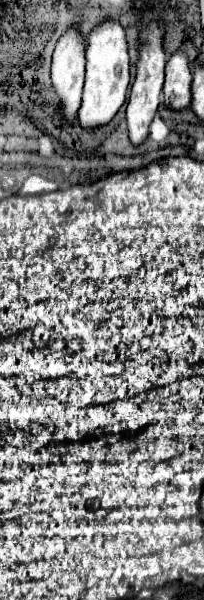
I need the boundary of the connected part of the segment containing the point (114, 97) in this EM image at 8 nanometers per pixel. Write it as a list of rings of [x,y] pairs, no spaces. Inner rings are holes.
[[[114,18],[100,20],[90,36],[86,46],[86,82],[84,82],[84,96],[82,106],[78,110],[78,120],[84,128],[98,128],[108,124],[120,106],[126,100],[126,90],[130,84],[130,56],[128,56],[128,42],[126,32]]]

